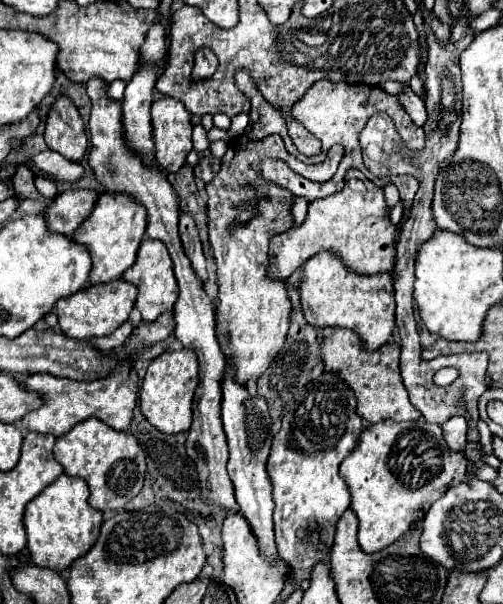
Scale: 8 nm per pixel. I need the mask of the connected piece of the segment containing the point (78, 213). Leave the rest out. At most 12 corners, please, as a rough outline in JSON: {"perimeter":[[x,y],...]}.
{"perimeter":[[68,189],[44,209],[46,227],[70,237],[98,193]]}

